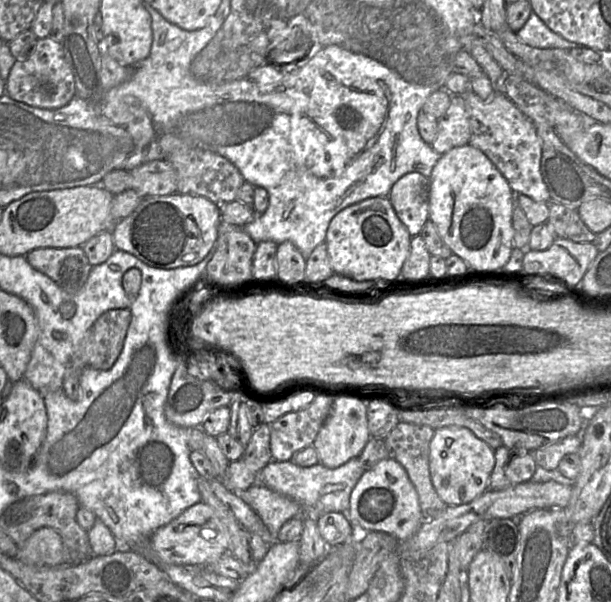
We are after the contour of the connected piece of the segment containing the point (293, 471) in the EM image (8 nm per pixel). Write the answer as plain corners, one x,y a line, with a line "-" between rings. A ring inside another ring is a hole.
358,457
334,469
321,464
300,467
292,461
272,460
259,472
256,484
261,484
298,502
303,509
303,518
319,518
329,512
347,513
350,507
350,494
364,472

